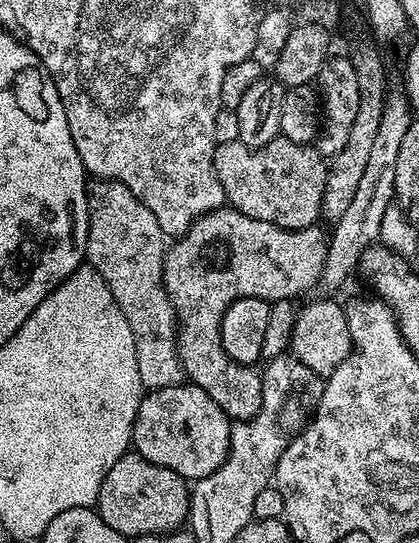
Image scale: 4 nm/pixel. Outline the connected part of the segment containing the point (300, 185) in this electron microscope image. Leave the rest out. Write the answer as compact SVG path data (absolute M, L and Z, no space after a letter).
M282 135L261 149L247 149L239 140L217 145L214 151L214 171L218 175L218 183L222 183L227 204L242 215L250 215L250 219L262 219L283 229L310 229L321 220L328 169L329 162L319 148L299 145Z

